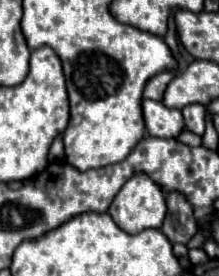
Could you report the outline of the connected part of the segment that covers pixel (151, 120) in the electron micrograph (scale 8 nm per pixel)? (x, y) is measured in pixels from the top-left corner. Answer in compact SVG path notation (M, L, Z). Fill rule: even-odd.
M144 99L142 103L142 111L144 111L144 121L146 121L146 129L152 137L178 137L184 129L184 119L182 113L178 109L170 109L160 101L150 101Z

